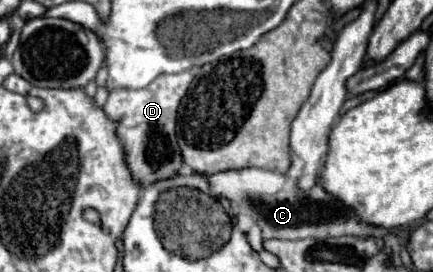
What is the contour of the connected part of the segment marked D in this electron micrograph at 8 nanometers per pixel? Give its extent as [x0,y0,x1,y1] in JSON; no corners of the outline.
[103,71,193,187]

